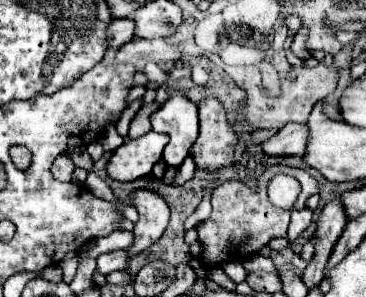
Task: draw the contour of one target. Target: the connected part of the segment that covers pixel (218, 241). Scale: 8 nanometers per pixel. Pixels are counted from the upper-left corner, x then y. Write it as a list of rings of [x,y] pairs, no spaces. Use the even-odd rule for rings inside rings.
[[[269,166],[263,170],[263,174],[257,178],[257,190],[249,188],[245,182],[241,180],[227,180],[221,186],[217,186],[213,190],[213,212],[211,216],[201,222],[197,226],[199,232],[199,244],[203,248],[199,260],[205,268],[217,268],[225,262],[231,260],[247,260],[251,254],[259,252],[263,246],[267,246],[271,240],[275,238],[287,238],[287,226],[289,226],[289,218],[291,218],[291,210],[283,210],[283,208],[275,208],[269,200],[267,200],[267,180],[273,178],[277,172],[287,172],[293,178],[297,178],[301,182],[301,194],[293,206],[293,210],[303,210],[305,202],[311,194],[319,192],[319,184],[317,180],[303,168],[289,168],[289,166]]]

